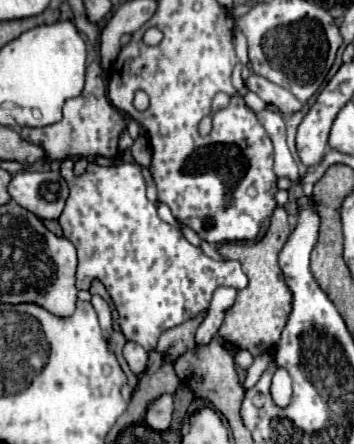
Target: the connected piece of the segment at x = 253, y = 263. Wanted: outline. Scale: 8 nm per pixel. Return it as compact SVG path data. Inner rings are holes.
M276 208L270 218L270 228L259 240L248 243L226 242L220 244L220 256L228 260L240 260L244 274L248 276L248 286L238 292L234 306L228 310L224 324L220 326L218 334L222 340L232 342L234 346L248 350L252 356L262 354L272 344L280 340L280 334L286 326L286 320L292 310L292 294L284 282L284 274L278 266L278 254L286 244L292 228L288 222L288 214L284 208Z

